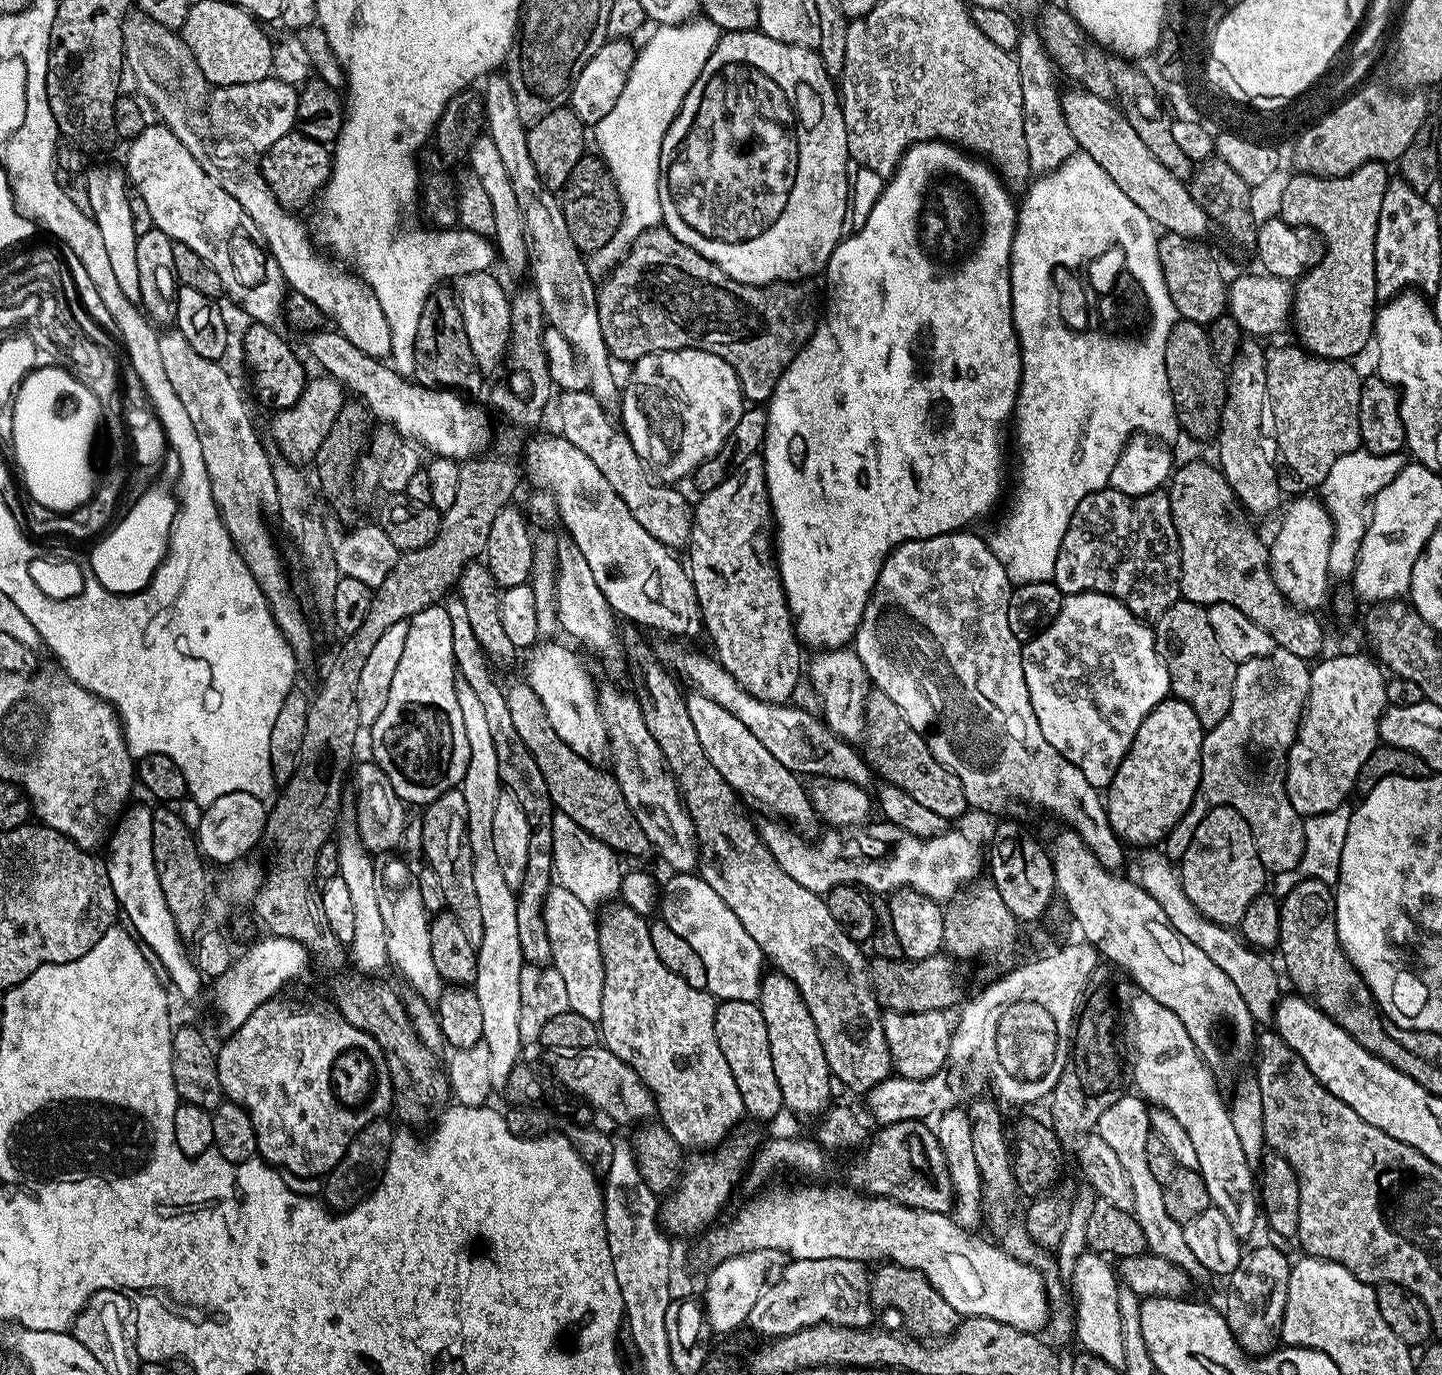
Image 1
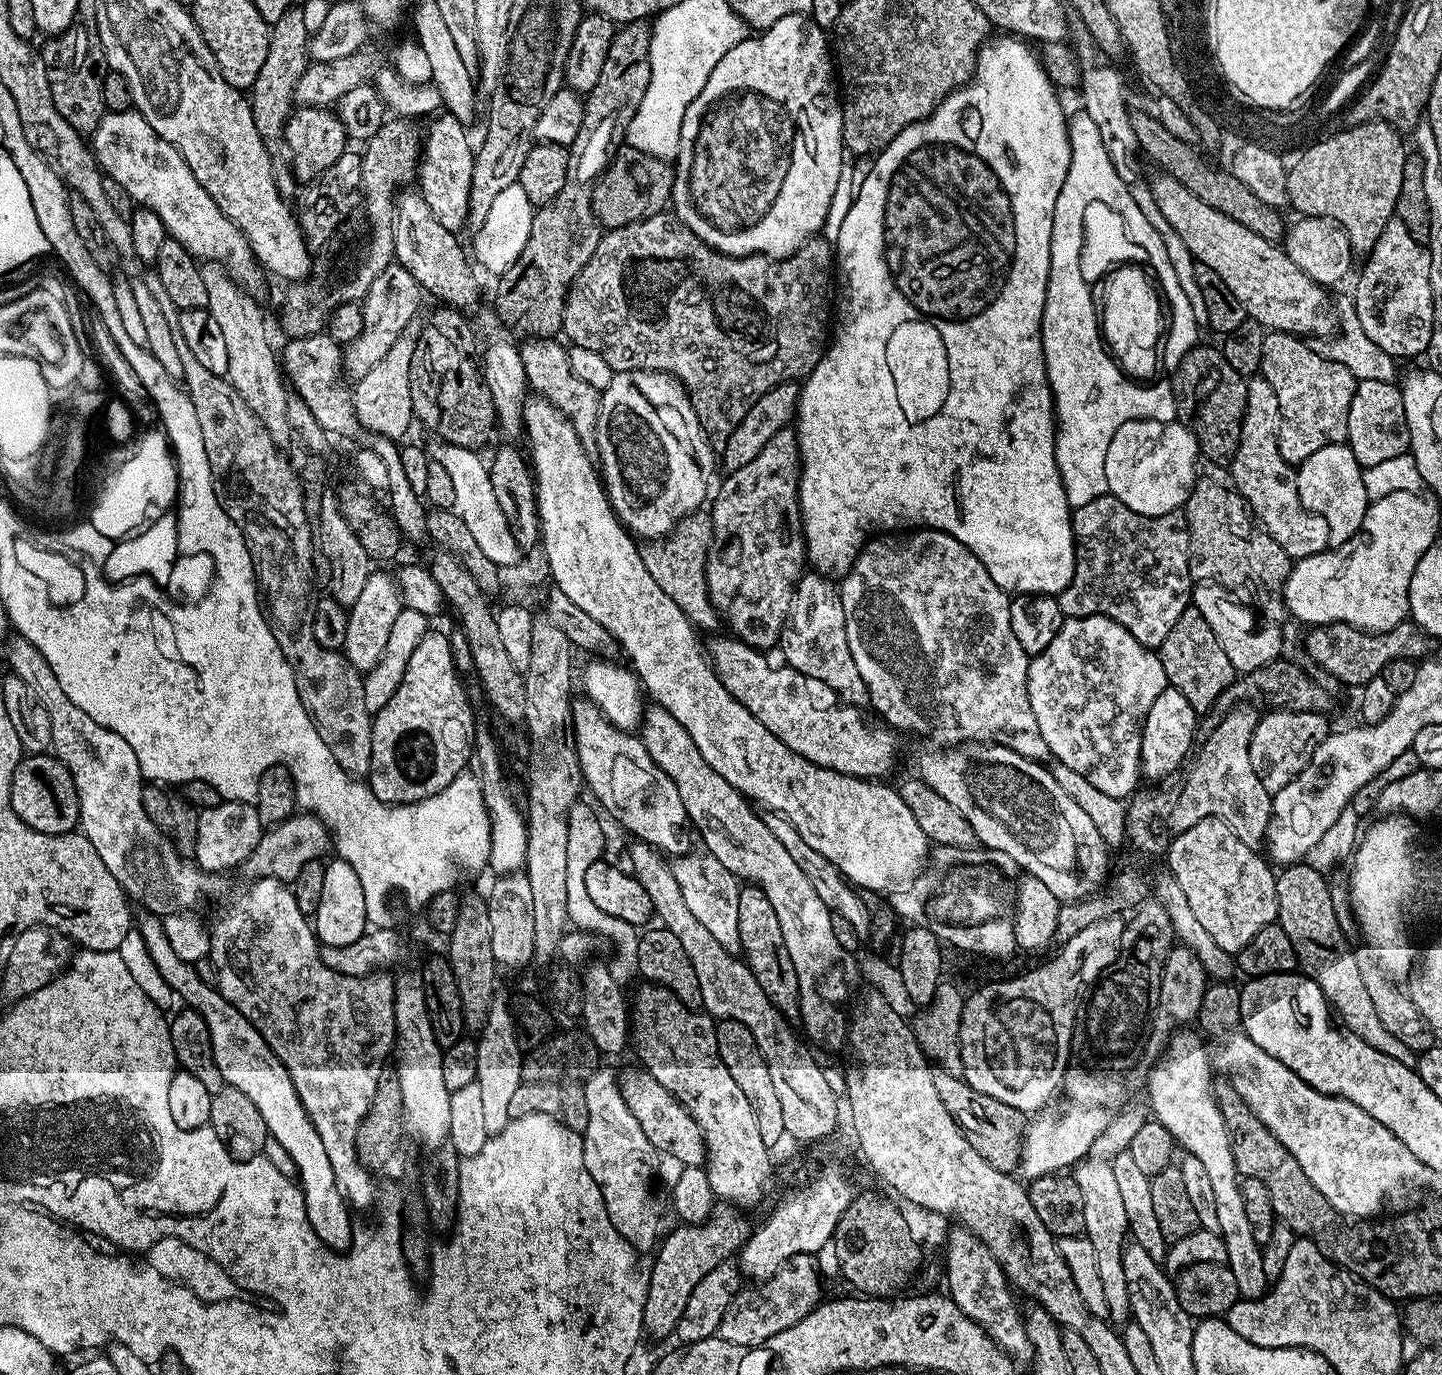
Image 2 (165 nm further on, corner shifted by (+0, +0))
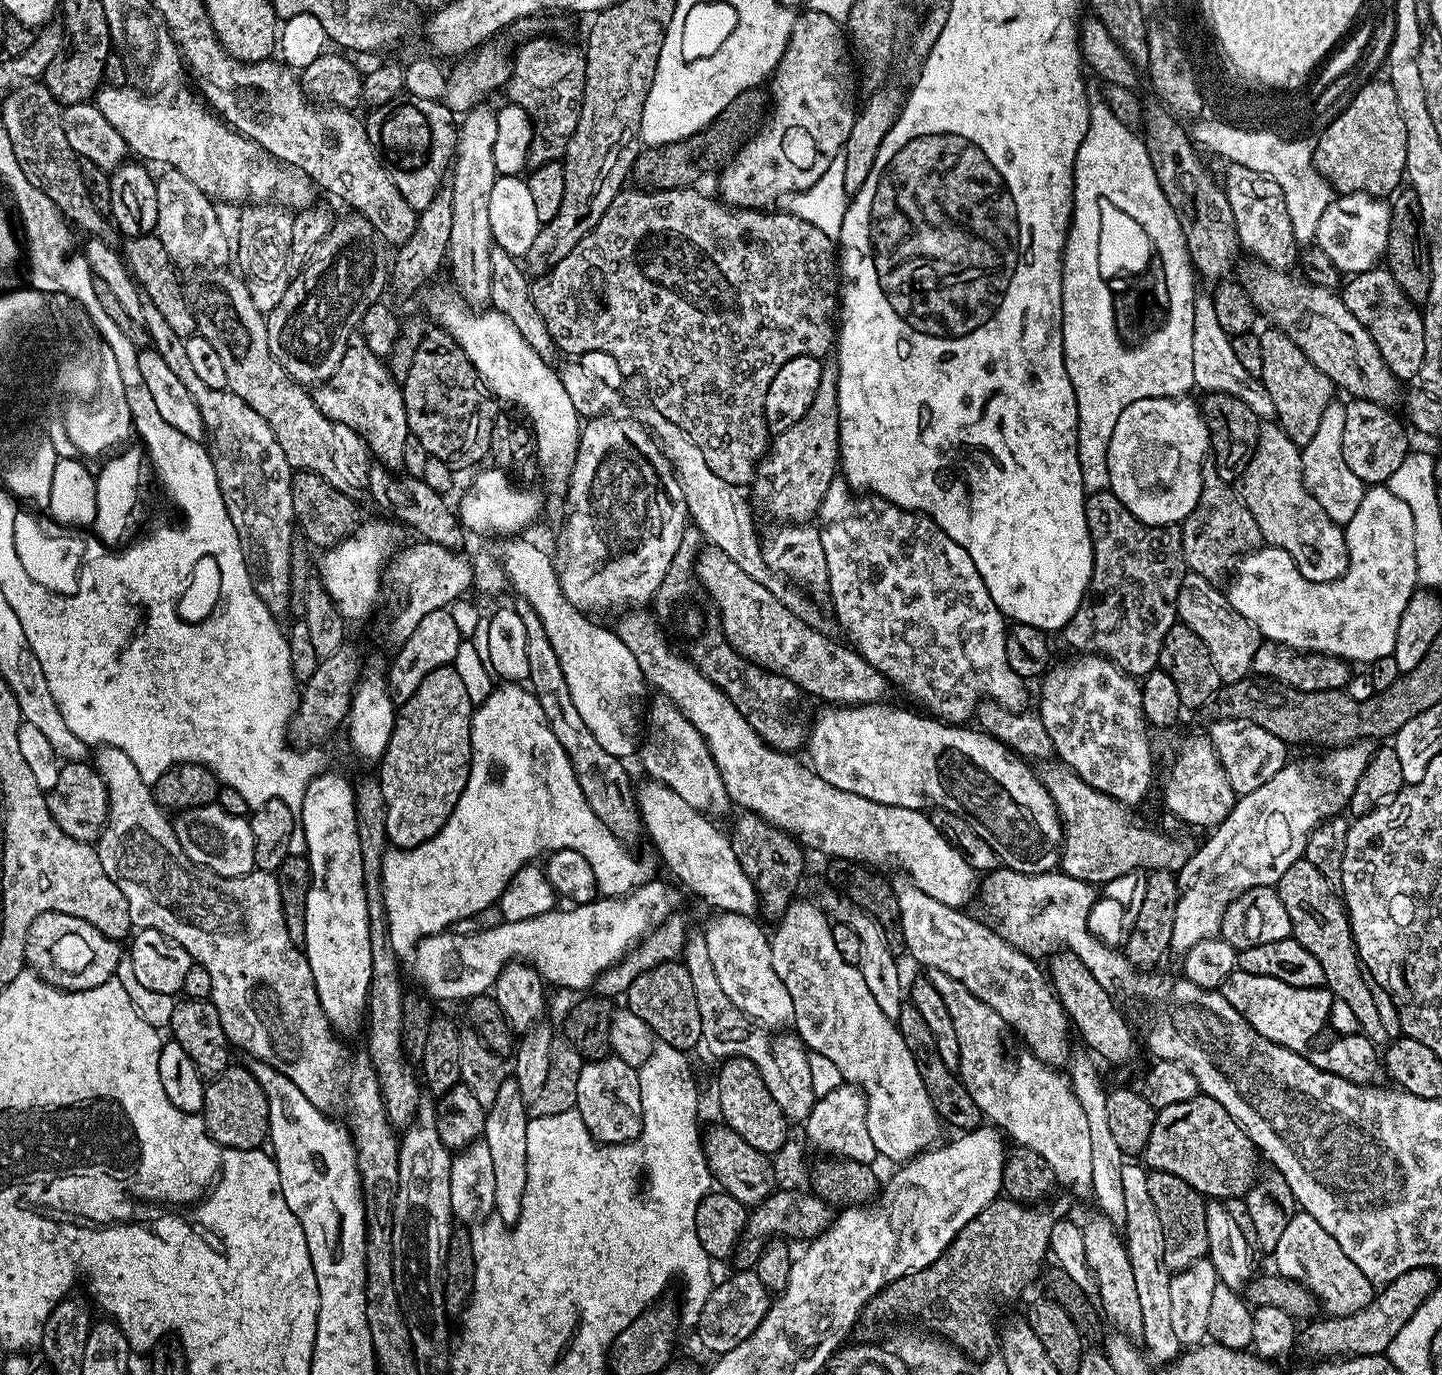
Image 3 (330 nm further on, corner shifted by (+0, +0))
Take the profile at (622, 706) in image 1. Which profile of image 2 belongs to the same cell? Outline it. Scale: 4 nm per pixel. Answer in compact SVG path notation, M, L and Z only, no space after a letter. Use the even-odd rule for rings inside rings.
M705 850L690 852L677 855L670 864L686 907L690 909L690 914L694 914L694 918L698 918L698 922L702 922L702 926L706 926L706 930L710 930L710 934L714 934L714 942L721 944L728 952L739 953L738 894L742 887L741 881L711 853Z

